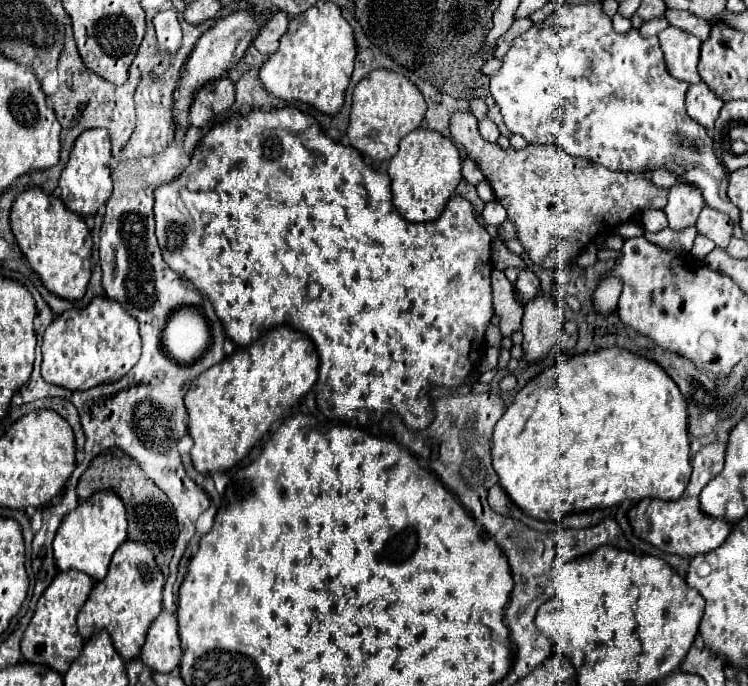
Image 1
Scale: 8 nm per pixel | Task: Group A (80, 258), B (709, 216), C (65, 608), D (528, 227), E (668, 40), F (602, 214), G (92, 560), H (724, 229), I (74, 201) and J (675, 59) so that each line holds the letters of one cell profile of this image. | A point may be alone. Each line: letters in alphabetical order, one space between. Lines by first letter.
A
B H
C
D F
E J
G
I

